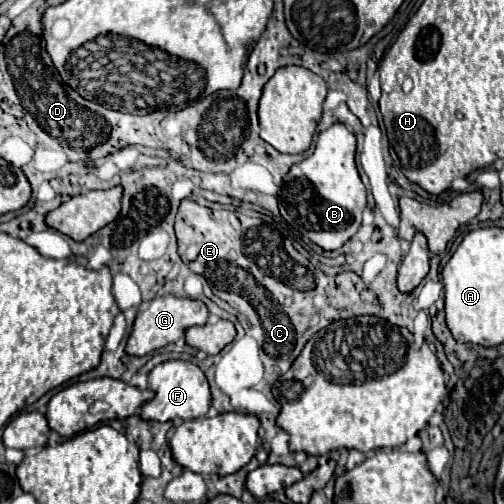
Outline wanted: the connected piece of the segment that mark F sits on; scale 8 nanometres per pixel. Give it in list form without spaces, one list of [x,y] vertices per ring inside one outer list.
[[[168,360],[158,364],[150,376],[148,376],[148,388],[156,392],[152,400],[148,400],[142,406],[142,418],[144,420],[158,420],[158,422],[168,422],[172,418],[182,418],[182,420],[192,420],[192,418],[202,418],[206,416],[210,408],[210,386],[204,376],[204,372],[194,364],[186,360]]]

